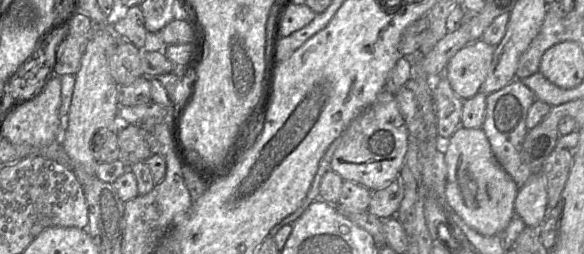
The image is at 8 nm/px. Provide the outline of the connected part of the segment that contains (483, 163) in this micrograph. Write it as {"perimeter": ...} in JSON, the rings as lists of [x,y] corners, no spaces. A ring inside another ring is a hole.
{"perimeter":[[[460,126],[442,143],[447,166],[445,197],[464,222],[484,236],[503,231],[514,216],[518,186],[495,158],[489,140],[481,128]]]}

